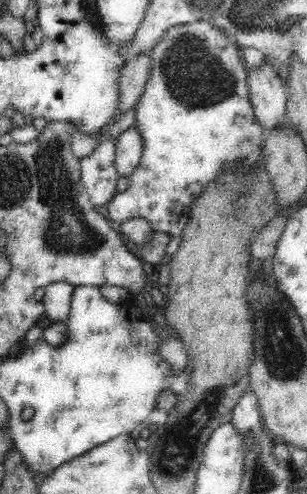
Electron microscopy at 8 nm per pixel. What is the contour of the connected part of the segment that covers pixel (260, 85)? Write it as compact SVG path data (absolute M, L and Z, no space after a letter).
M268 62L259 70L249 69L247 82L255 120L270 131L287 127L286 87L276 69Z

